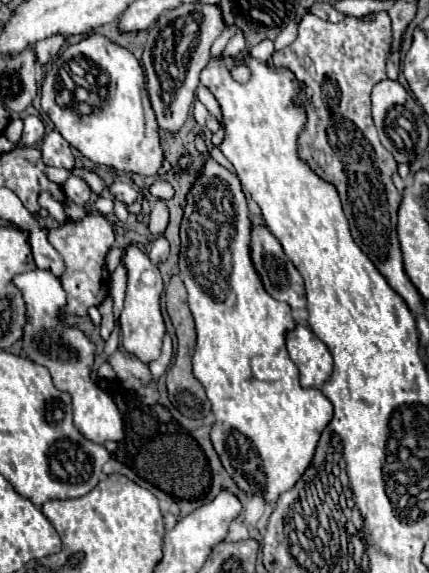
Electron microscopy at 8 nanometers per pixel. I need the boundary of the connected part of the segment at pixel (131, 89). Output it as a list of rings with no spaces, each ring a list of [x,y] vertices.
[[[90,33],[80,43],[72,45],[72,57],[84,55],[86,59],[94,61],[102,69],[106,69],[110,77],[108,95],[102,107],[94,109],[92,113],[82,113],[80,107],[72,109],[68,105],[56,103],[56,77],[53,71],[47,73],[41,86],[41,107],[52,119],[56,131],[76,147],[84,157],[98,165],[114,167],[118,171],[132,171],[140,175],[154,175],[162,165],[162,145],[158,135],[158,124],[153,108],[150,107],[144,71],[138,59],[126,49],[100,33]]]

